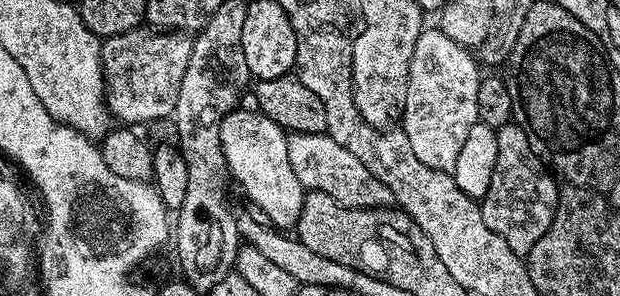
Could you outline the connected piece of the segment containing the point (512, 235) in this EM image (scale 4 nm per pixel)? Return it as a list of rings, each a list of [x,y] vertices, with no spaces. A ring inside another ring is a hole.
[[[515,121],[495,128],[498,141],[498,159],[494,164],[493,176],[490,179],[489,191],[482,198],[480,212],[482,221],[514,249],[522,257],[527,256],[530,249],[534,249],[541,237],[550,229],[550,225],[556,216],[556,204],[558,202],[558,183],[539,151],[532,145],[532,138],[521,129]]]

